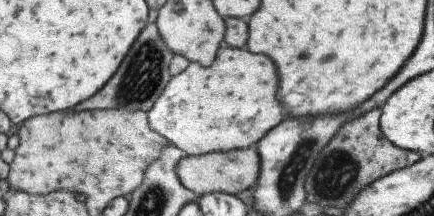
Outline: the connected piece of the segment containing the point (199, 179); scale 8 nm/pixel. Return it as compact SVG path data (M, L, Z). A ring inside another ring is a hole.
M256 146L201 155L186 155L176 164L178 180L186 190L194 192L197 198L215 192L235 196L238 192L256 184L258 170L260 170L260 158Z

